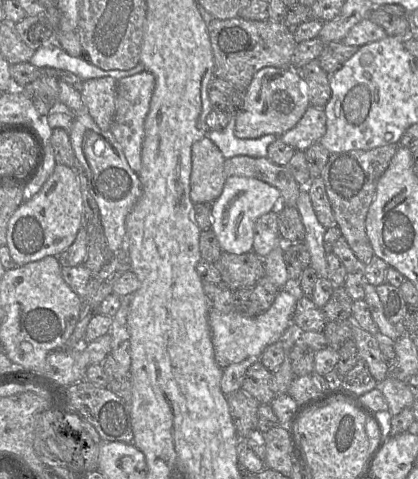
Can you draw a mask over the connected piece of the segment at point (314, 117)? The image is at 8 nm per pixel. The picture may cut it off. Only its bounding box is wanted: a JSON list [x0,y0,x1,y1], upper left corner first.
[280,105,326,151]

